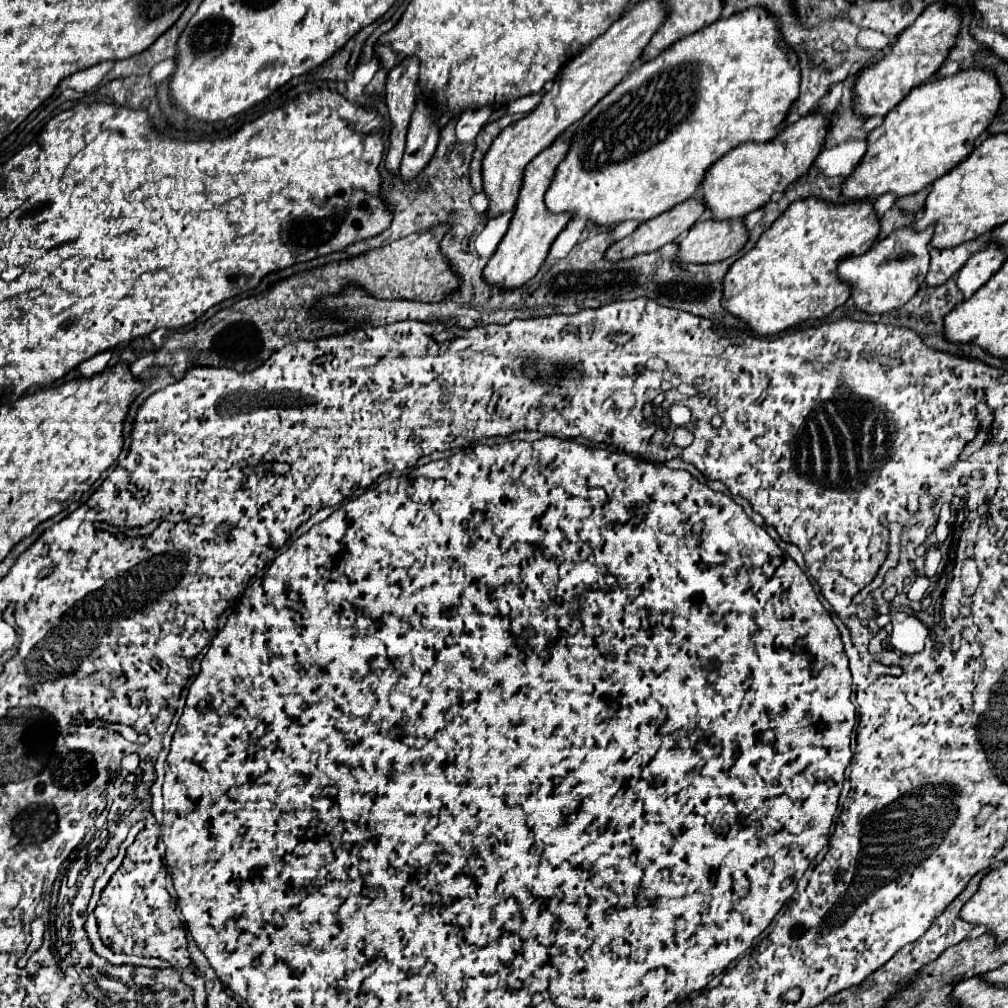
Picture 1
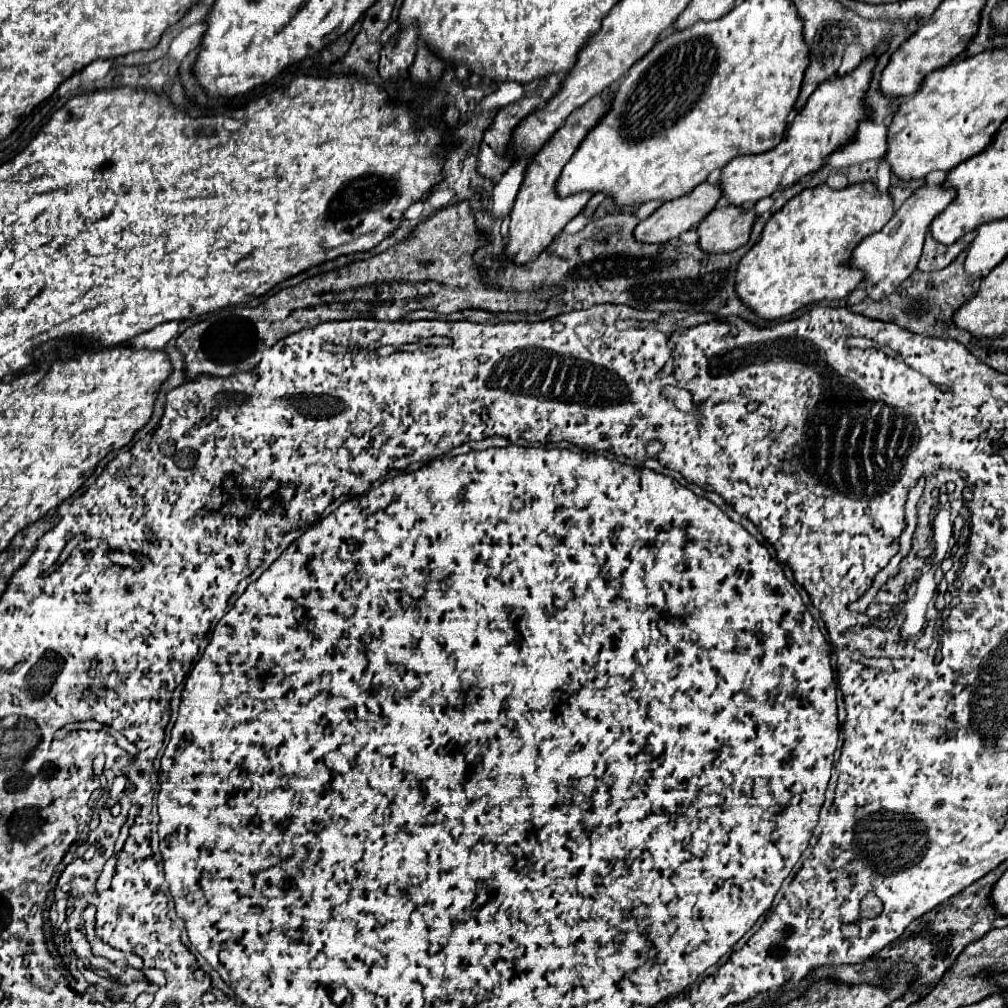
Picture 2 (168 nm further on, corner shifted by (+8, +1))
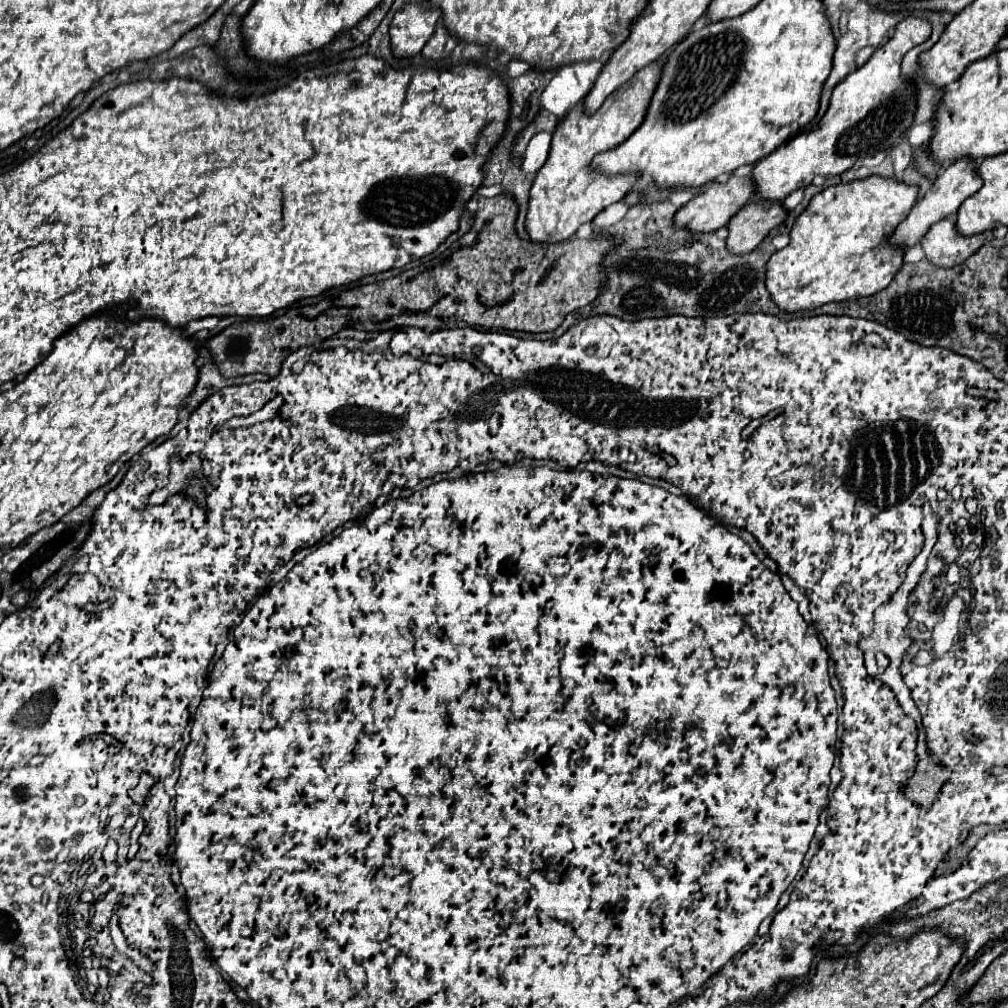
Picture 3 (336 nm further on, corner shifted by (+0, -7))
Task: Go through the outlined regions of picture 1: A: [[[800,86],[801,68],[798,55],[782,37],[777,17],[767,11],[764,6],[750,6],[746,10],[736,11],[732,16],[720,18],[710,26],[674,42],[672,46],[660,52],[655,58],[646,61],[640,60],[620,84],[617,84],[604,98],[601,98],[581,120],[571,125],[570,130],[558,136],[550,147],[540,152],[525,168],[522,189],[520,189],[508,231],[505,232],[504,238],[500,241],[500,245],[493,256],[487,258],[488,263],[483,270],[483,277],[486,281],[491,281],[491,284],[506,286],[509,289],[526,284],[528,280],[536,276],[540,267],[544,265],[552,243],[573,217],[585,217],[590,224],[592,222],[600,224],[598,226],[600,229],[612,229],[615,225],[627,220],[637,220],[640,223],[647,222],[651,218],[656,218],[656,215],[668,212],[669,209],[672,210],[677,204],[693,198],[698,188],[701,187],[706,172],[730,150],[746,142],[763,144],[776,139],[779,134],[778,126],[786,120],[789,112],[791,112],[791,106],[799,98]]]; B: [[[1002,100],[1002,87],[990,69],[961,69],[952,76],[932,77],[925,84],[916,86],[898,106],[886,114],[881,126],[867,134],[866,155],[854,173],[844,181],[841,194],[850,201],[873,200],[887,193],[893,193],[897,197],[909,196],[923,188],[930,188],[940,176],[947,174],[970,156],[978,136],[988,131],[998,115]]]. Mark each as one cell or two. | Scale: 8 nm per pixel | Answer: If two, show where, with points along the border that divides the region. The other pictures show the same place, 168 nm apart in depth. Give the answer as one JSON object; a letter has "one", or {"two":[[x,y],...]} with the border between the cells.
{"A":{"two":[[571,130],[569,150],[555,167],[543,201],[549,211],[567,211],[573,216]]},"B":"one"}

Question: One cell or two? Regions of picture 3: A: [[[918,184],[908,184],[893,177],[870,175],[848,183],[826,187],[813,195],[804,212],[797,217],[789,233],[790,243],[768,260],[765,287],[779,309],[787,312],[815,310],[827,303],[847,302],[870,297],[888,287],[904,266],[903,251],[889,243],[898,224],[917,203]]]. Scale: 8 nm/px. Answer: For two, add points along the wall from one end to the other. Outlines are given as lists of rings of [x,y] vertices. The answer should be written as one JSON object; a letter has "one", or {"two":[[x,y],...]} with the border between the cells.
{"A":"one"}

